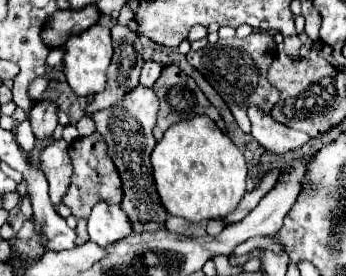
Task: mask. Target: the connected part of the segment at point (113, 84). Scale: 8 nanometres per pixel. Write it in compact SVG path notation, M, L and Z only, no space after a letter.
M115 25L111 29L113 35L113 61L107 73L107 87L103 93L97 93L93 101L87 105L85 115L93 117L99 109L115 107L123 101L123 97L139 85L139 71L143 65L143 47L135 31L123 25Z

